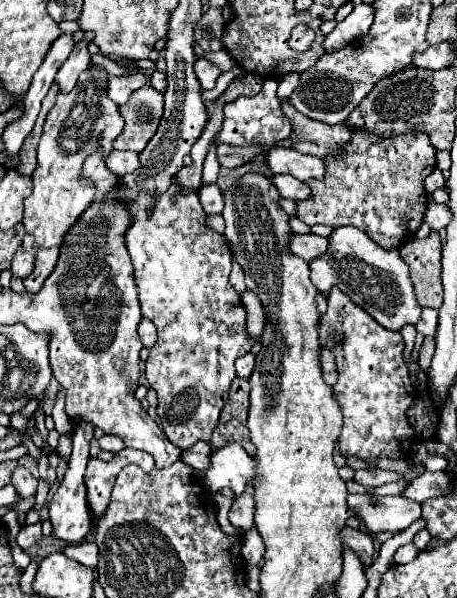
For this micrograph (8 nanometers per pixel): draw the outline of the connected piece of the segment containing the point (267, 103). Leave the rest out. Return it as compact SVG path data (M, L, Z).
M264 80L264 86L256 96L240 96L234 102L224 104L224 122L222 122L222 128L214 140L216 144L230 144L230 146L240 146L240 148L242 146L260 148L262 152L254 154L250 160L254 170L264 168L266 166L266 152L274 144L278 144L280 140L288 138L292 132L288 118L280 110L280 100L276 96L276 88L278 88L276 80Z

